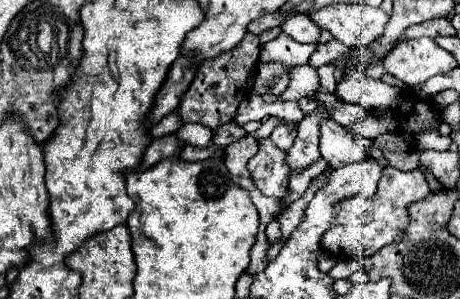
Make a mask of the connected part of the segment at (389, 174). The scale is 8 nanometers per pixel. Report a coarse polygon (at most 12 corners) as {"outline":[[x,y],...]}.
{"outline":[[386,167],[372,199],[348,197],[322,251],[366,258],[430,195],[422,171]]}

